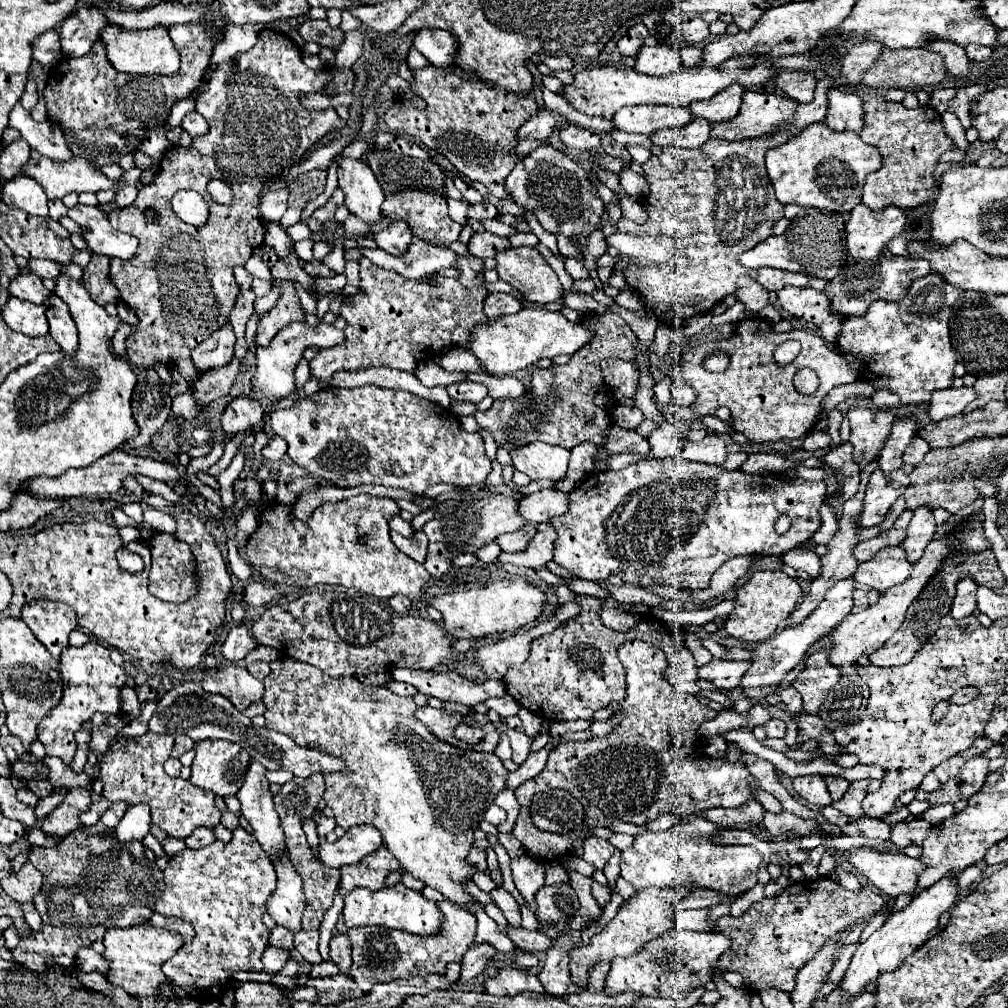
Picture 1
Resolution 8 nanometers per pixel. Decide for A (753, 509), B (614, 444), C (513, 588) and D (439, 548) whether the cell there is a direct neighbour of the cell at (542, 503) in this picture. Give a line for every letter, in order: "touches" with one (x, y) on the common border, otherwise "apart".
A: touches (564, 512)
B: apart
C: apart
D: touches (519, 513)

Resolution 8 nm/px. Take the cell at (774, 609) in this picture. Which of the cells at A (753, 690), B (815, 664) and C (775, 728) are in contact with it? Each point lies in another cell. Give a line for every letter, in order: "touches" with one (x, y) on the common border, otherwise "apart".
A: touches (764, 640)
B: apart
C: apart

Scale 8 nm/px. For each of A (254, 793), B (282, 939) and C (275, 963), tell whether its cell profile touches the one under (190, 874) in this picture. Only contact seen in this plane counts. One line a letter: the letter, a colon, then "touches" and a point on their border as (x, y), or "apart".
A: touches (261, 846)
B: touches (268, 938)
C: touches (261, 959)

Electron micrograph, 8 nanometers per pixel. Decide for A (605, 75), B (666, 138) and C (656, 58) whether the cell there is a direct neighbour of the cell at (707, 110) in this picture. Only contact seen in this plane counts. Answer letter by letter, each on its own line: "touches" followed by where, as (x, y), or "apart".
A: touches (718, 92)
B: touches (703, 118)
C: apart

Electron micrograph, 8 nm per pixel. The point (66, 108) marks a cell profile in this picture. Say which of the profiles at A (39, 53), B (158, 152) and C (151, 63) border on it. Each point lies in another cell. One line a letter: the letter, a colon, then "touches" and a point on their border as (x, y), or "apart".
A: touches (57, 63)
B: touches (156, 126)
C: touches (145, 73)

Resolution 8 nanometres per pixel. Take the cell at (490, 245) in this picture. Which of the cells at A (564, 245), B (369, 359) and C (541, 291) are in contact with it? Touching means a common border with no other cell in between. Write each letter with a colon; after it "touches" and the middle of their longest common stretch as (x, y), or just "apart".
A: apart
B: touches (476, 256)
C: touches (502, 250)

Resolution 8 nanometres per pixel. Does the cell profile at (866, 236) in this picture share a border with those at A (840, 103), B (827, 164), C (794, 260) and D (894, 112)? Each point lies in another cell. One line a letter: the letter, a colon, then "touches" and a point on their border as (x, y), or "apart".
A: apart
B: touches (853, 208)
C: touches (844, 237)
D: touches (883, 209)

